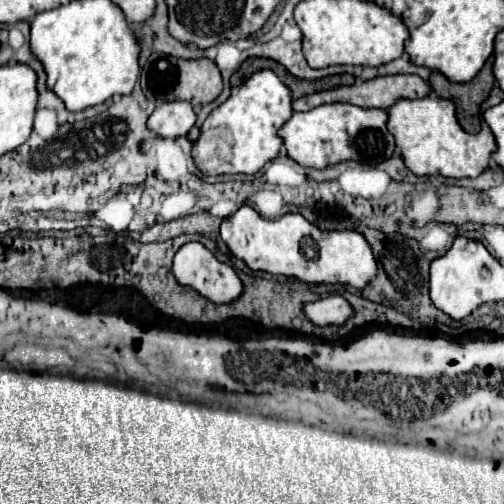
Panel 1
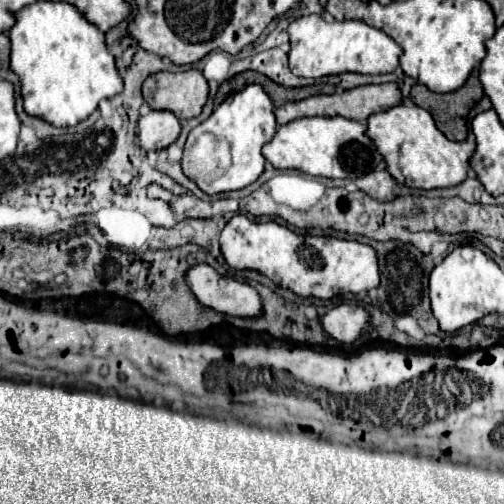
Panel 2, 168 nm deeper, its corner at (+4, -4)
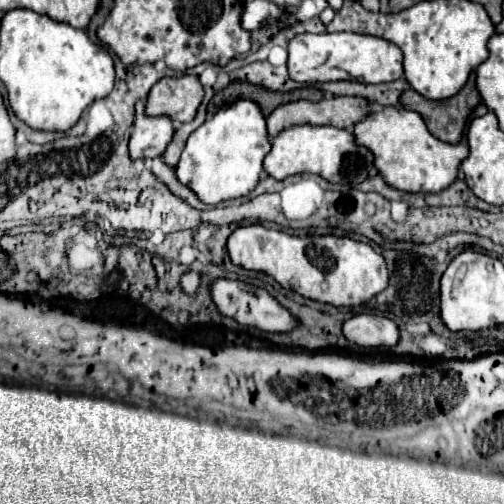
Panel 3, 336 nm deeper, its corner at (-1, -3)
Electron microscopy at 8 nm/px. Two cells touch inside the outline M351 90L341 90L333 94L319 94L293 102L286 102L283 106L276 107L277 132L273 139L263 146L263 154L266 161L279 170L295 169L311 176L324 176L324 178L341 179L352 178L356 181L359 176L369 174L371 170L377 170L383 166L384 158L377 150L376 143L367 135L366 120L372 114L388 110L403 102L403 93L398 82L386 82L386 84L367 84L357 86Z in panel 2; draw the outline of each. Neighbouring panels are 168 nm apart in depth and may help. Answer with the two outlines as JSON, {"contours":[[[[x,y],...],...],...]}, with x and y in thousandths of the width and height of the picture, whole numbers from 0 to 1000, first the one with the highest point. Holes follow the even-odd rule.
{"contours":[[[[766,163],[766,167],[728,167],[708,171],[696,179],[677,179],[661,187],[633,187],[581,202],[567,202],[562,210],[548,212],[546,232],[552,248],[571,246],[589,234],[603,230],[669,230],[694,234],[710,240],[726,240],[732,230],[746,222],[770,218],[800,202],[800,185],[790,163]]],[[[603,230],[571,242],[571,246],[552,248],[542,276],[522,290],[520,298],[528,319],[554,337],[585,335],[617,349],[643,349],[643,353],[677,355],[698,353],[706,359],[712,349],[732,345],[736,337],[748,337],[760,329],[762,313],[748,298],[746,284],[728,268],[726,240],[710,240],[683,230]]]]}

